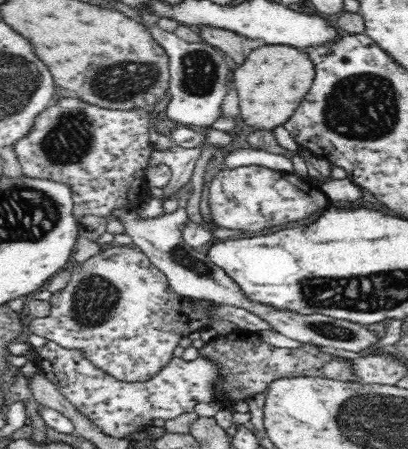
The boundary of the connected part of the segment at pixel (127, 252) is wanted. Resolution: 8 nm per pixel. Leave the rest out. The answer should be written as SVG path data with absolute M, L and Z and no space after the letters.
M134 246L110 247L103 254L71 268L72 277L67 287L54 292L50 298L48 316L35 317L27 324L30 333L43 336L69 351L79 351L83 359L119 382L145 383L156 378L174 359L174 350L185 336L193 332L209 330L215 320L229 320L241 329L260 332L271 328L270 324L243 308L219 305L210 300L196 300L171 289L168 278L151 259Z

